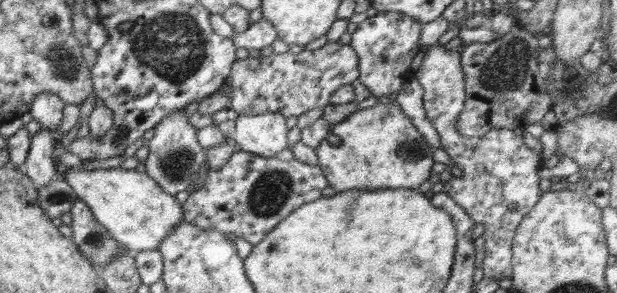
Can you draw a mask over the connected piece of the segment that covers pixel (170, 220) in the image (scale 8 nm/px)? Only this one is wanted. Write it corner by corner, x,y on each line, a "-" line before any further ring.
81,167
60,168
61,177
75,191
78,200
82,200
92,212
96,221
114,238
114,241
130,250
131,253
142,250
158,250
165,239
184,222
182,205
176,201
174,194
166,193
146,173
140,173
135,169
120,167
109,169
86,170

